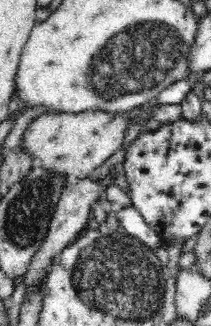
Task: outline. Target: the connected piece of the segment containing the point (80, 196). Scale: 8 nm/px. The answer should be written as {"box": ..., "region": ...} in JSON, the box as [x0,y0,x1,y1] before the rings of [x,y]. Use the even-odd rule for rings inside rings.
{"box":[25,162,126,288],"region":[[[124,162],[117,164],[114,168],[110,168],[110,174],[106,174],[106,176],[102,176],[102,178],[98,178],[98,180],[92,178],[92,176],[90,176],[90,178],[75,178],[68,186],[66,186],[66,188],[64,188],[64,194],[62,194],[62,198],[58,201],[48,235],[42,243],[42,246],[38,249],[38,252],[33,256],[29,271],[25,276],[27,288],[29,287],[29,283],[32,282],[32,278],[38,278],[40,274],[44,274],[44,272],[48,271],[50,263],[52,262],[52,257],[72,243],[76,236],[84,230],[87,226],[92,207],[98,203],[100,199],[106,197],[106,190],[108,190],[110,186],[115,185],[112,174],[120,172],[120,174],[126,175],[124,166],[126,166],[124,165]]]}

